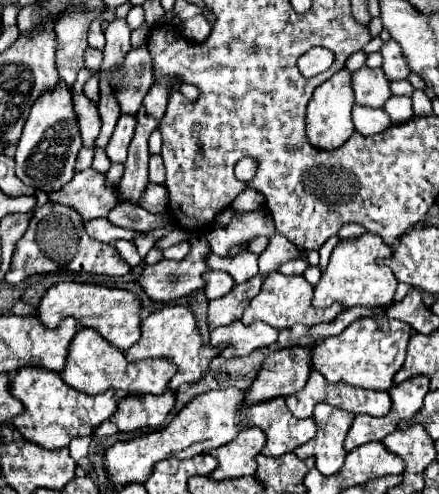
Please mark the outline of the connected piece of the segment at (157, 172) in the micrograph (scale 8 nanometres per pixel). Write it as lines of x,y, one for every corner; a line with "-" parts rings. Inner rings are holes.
151,155
149,159
149,181
151,183
165,183
165,169
163,169
163,159
159,155

